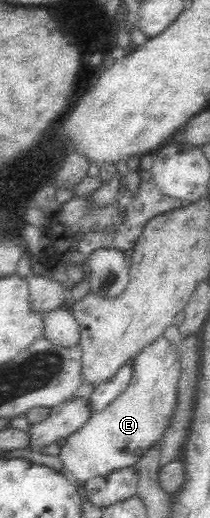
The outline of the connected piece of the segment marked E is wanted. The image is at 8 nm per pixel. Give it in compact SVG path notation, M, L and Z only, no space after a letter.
M162 335L146 346L133 361L132 377L127 388L102 411L91 414L79 430L61 442L58 454L63 462L61 471L79 487L96 478L96 475L107 475L135 465L150 445L159 443L159 438L170 425L178 405L178 345Z

